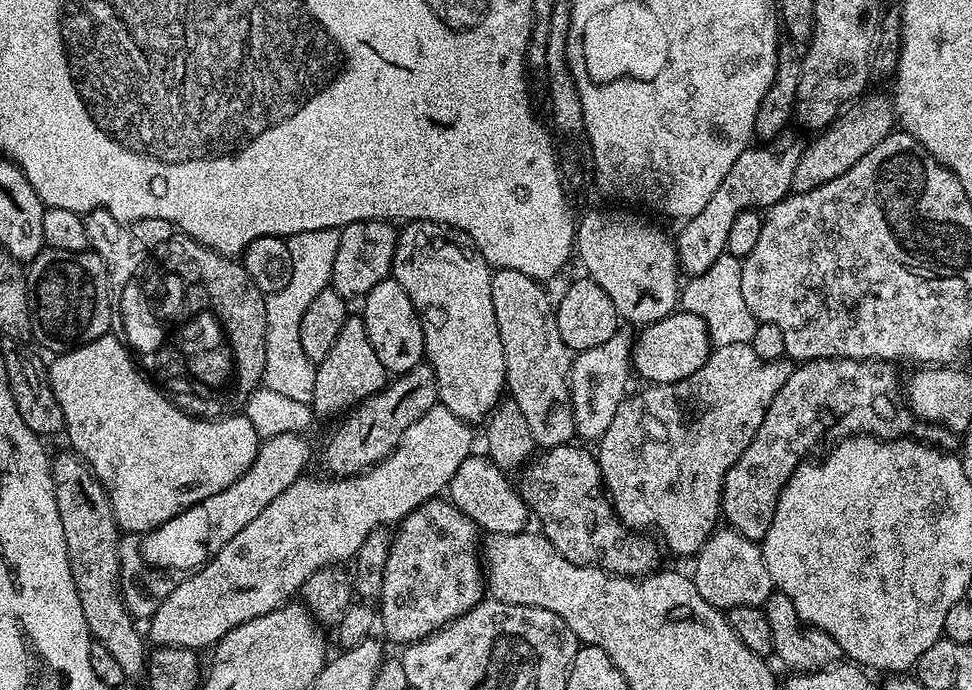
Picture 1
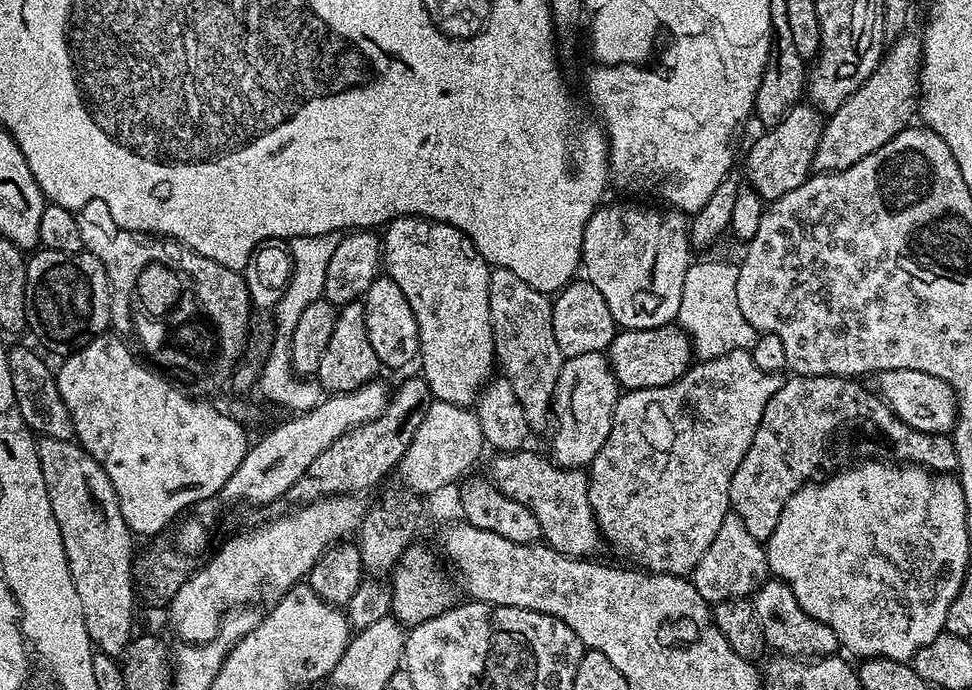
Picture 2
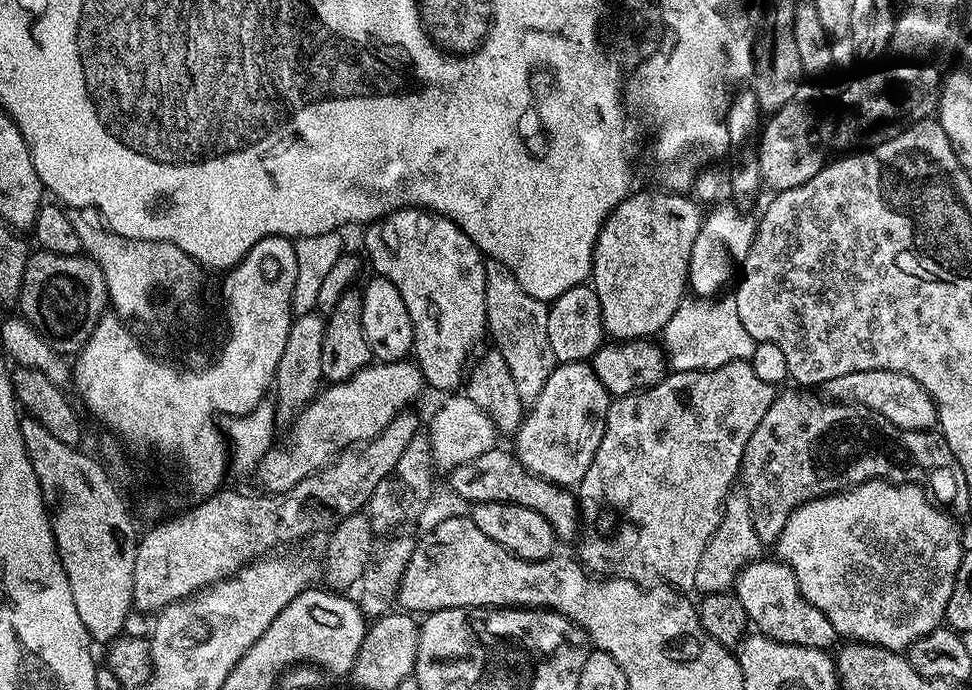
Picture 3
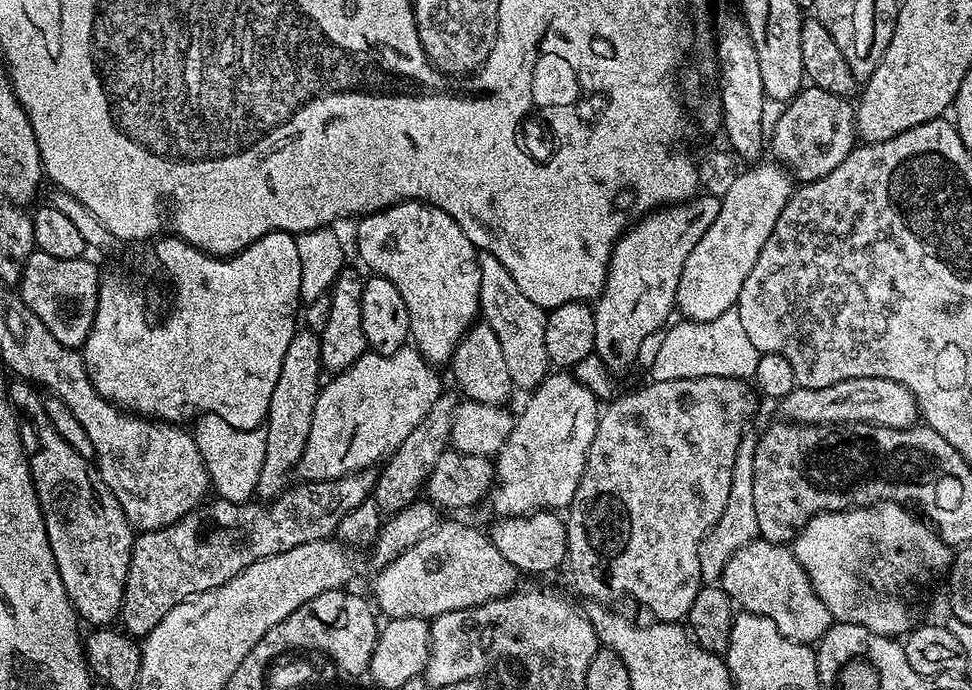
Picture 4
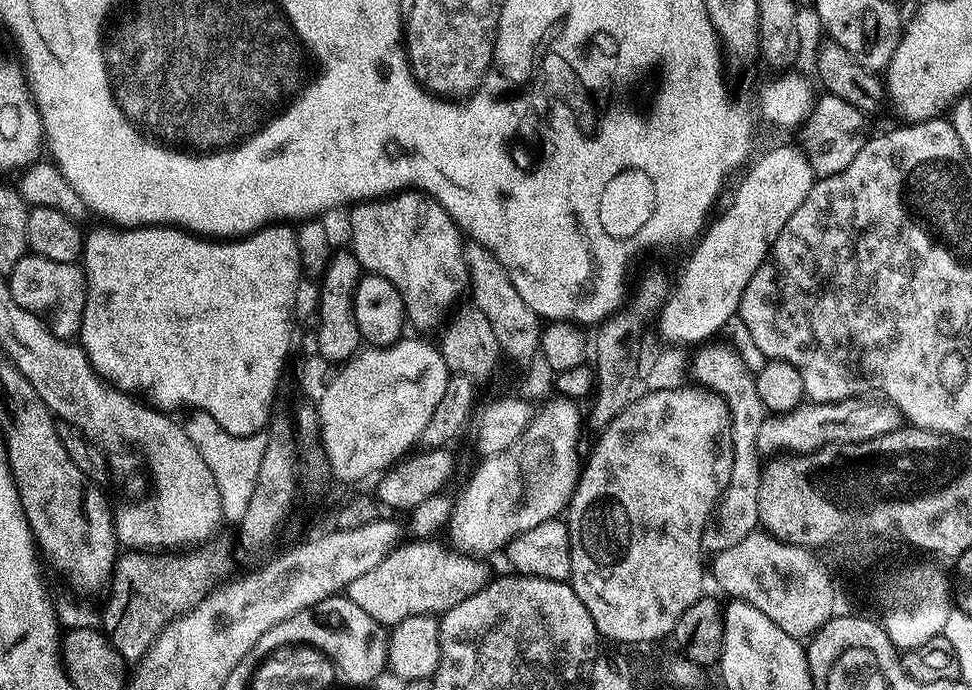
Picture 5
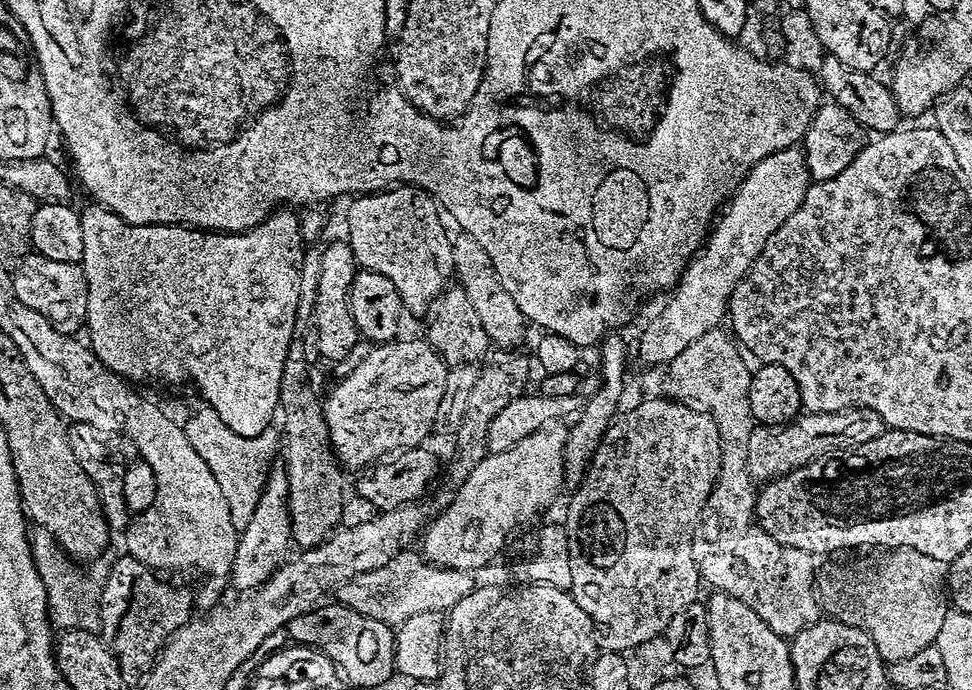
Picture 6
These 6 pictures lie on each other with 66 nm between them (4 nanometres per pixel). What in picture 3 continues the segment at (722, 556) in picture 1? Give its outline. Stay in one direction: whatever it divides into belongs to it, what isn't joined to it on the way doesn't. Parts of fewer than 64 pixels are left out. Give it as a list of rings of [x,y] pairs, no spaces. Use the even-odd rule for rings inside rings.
[[[733,490],[724,500],[724,513],[718,530],[714,530],[710,542],[706,542],[706,550],[702,550],[698,571],[694,574],[695,591],[700,594],[729,591],[735,585],[742,569],[761,559],[760,551],[762,545],[758,538],[758,530],[754,530],[754,518],[750,514],[748,499],[744,497],[743,491]]]

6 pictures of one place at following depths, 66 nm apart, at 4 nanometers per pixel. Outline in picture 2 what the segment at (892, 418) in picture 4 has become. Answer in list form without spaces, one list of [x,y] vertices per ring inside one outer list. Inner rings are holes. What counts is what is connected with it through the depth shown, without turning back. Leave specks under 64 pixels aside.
[[[895,368],[885,372],[875,373],[874,383],[875,391],[881,400],[888,405],[892,415],[896,417],[901,425],[913,428],[916,432],[929,432],[929,437],[940,438],[943,434],[951,433],[956,427],[956,392],[942,378],[934,378],[934,374],[922,374],[922,370],[906,370],[905,368]]]

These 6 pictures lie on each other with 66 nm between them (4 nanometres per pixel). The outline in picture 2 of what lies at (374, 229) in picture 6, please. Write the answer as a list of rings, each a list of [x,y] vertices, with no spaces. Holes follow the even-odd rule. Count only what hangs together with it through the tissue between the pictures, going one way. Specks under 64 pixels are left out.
[[[399,216],[396,220],[391,220],[382,232],[382,268],[390,279],[398,282],[402,294],[406,294],[406,302],[410,302],[410,310],[414,310],[414,318],[418,322],[418,338],[420,339],[418,365],[420,364],[421,370],[419,369],[419,371],[428,384],[428,389],[432,391],[433,397],[451,404],[475,405],[481,388],[493,379],[492,364],[494,368],[497,363],[494,334],[490,326],[490,278],[492,274],[488,261],[482,258],[480,251],[472,245],[472,239],[462,229],[449,224],[439,224],[436,220],[426,220],[423,216]]]

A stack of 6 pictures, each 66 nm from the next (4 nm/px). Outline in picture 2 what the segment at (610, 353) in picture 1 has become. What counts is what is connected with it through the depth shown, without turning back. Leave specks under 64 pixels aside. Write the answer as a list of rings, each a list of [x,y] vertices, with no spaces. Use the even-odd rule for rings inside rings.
[[[603,352],[578,354],[567,357],[558,374],[558,386],[552,395],[552,432],[551,459],[563,468],[579,468],[591,465],[592,459],[602,450],[610,434],[612,415],[622,389],[612,373],[608,357]]]

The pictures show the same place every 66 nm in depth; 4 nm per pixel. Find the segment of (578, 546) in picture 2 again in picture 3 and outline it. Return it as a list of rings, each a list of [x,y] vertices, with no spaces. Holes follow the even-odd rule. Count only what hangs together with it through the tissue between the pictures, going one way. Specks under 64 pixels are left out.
[[[503,446],[486,450],[486,454],[478,454],[478,458],[470,458],[470,462],[462,462],[462,466],[451,469],[447,473],[448,484],[461,496],[468,500],[469,505],[485,504],[486,502],[502,502],[517,504],[523,508],[534,510],[550,522],[557,541],[575,541],[580,531],[580,505],[577,497],[572,496],[567,487],[551,484],[532,472],[525,472],[511,451]]]

